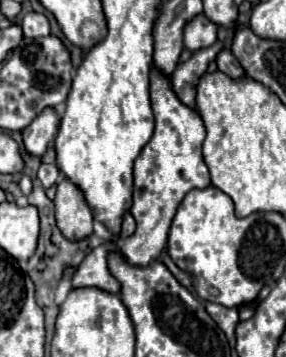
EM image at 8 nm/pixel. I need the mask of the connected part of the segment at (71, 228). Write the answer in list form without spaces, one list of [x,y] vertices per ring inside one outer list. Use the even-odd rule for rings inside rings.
[[[69,178],[57,184],[55,194],[55,216],[57,226],[69,240],[87,238],[93,232],[93,210],[85,204],[85,194]]]

